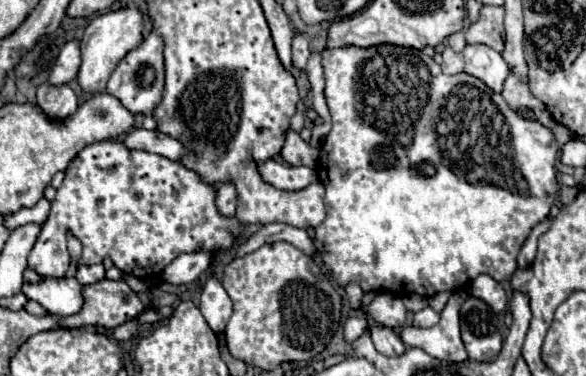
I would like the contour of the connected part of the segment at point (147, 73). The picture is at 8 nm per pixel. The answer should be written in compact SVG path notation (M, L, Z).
M153 30L139 48L131 50L115 68L107 82L107 92L121 100L121 104L133 114L153 114L165 88L165 64L163 64L163 38Z

